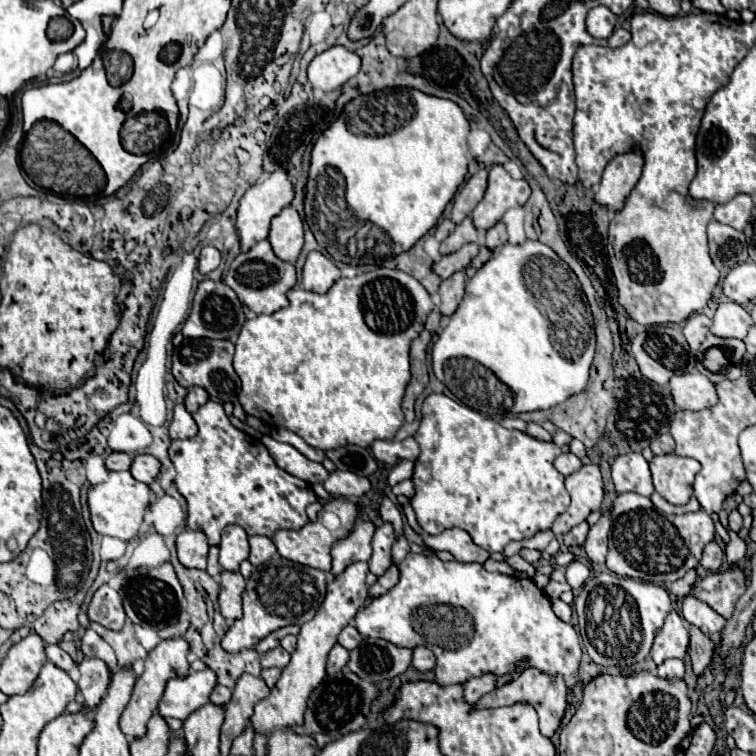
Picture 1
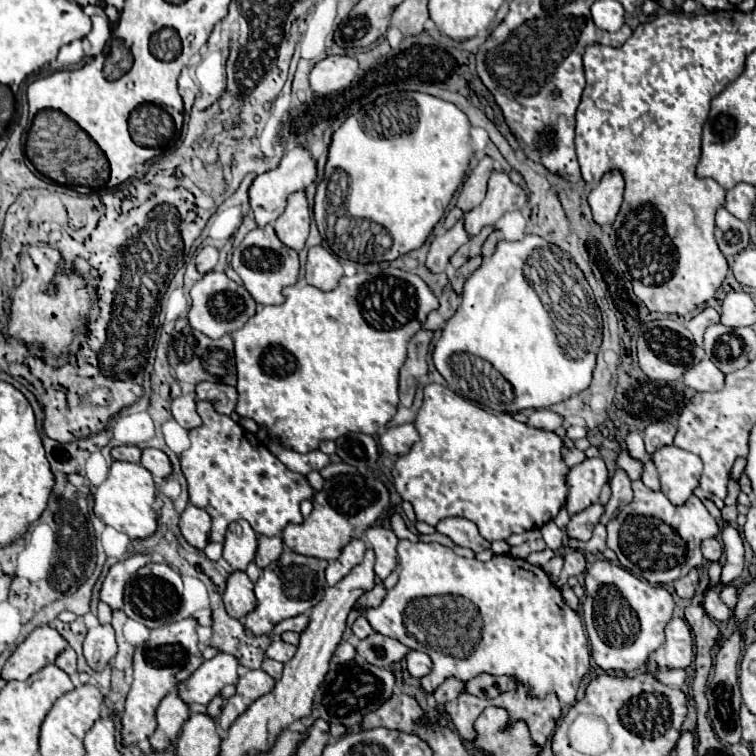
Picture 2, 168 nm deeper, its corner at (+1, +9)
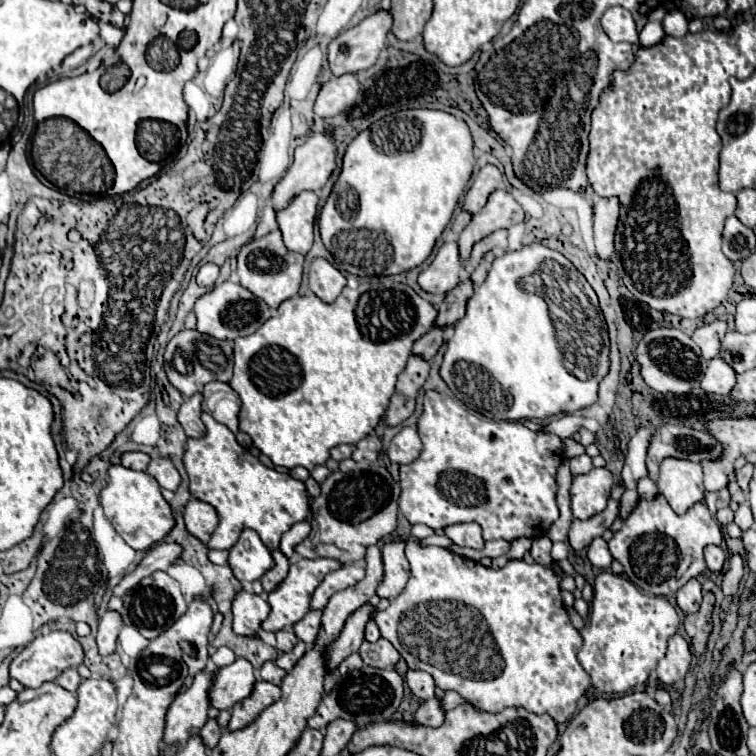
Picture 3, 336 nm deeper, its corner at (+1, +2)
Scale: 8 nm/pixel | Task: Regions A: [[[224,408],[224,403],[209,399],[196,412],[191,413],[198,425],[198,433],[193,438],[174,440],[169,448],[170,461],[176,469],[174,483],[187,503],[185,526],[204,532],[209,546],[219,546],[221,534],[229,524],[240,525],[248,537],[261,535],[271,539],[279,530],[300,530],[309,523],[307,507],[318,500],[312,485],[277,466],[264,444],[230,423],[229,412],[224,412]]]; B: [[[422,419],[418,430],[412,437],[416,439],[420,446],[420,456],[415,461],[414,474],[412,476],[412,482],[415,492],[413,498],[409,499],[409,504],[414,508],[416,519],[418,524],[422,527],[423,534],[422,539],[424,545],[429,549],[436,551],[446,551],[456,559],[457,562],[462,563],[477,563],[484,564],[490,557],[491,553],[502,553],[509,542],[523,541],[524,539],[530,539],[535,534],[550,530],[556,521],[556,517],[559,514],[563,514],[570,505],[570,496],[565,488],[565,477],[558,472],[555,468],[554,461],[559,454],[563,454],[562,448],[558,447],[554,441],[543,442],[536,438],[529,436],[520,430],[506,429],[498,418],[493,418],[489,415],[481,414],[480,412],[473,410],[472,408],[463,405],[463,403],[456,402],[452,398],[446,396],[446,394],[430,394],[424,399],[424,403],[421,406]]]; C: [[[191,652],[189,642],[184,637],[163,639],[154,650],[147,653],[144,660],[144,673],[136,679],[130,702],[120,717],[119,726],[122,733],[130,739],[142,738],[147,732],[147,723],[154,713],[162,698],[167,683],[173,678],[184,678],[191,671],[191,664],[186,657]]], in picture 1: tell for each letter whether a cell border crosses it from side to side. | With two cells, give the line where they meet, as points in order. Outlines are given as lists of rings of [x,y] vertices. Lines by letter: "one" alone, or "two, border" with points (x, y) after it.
A: one
B: two, border (423, 533), (434, 534), (446, 528), (461, 527), (477, 545), (490, 553)
C: one

